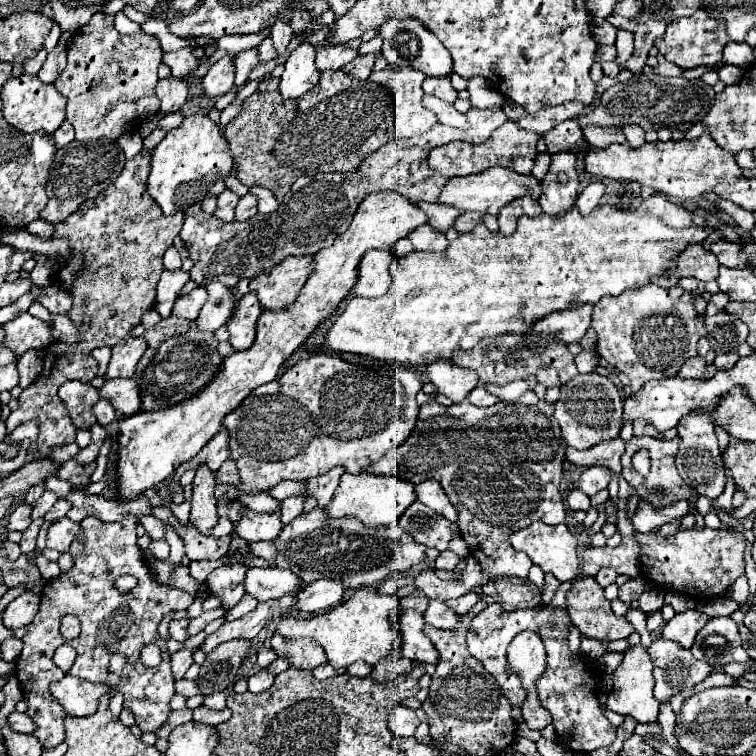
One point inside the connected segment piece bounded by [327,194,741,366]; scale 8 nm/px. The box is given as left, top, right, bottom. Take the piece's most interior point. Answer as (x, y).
(484, 284)

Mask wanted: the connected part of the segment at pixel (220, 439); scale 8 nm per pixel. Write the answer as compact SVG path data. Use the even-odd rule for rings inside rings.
M225 428L219 430L219 434L215 434L205 446L203 450L188 463L183 463L176 470L173 482L169 484L169 492L175 492L179 486L180 477L187 471L207 462L207 466L211 470L219 470L219 466L229 458L229 432Z

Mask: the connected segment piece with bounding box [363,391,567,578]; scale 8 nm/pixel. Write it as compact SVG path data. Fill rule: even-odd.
M533 391L526 392L515 404L499 402L489 408L477 408L467 400L461 404L451 404L449 408L437 402L427 402L425 406L421 406L417 424L411 430L409 438L401 446L391 448L379 462L375 462L363 472L379 476L399 476L401 480L413 484L425 482L429 478L437 480L449 496L451 504L457 508L459 534L467 542L471 556L479 562L483 572L487 572L489 578L525 578L533 562L529 560L529 556L525 556L525 552L513 550L509 536L535 520L541 520L545 524L565 522L565 502L559 492L559 484L567 442L561 438L553 408L553 404L547 404L545 398L538 398Z

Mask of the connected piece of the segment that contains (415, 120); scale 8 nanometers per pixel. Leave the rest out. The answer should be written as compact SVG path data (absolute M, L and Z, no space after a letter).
M389 64L385 70L373 72L369 80L381 82L393 90L397 104L399 136L405 138L405 134L425 134L439 122L437 116L431 110L427 110L421 102L423 98L421 84L425 80L425 74Z

